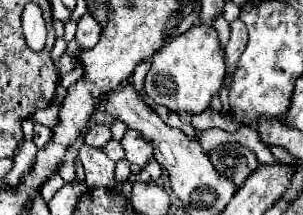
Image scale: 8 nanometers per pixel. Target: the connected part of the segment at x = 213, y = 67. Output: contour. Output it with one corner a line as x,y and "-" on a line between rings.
192,25
180,37
174,37
152,59
152,67
144,79
144,93
156,105
164,105
174,113
202,113
212,95
218,93
226,75
224,53
218,43
216,29
210,25

